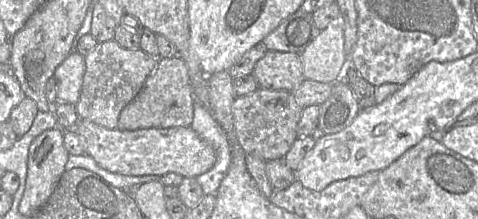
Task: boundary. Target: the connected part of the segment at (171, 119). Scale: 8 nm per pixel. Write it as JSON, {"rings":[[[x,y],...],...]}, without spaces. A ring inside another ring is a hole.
{"rings":[[[176,55],[171,58],[158,59],[157,66],[146,79],[138,95],[121,111],[117,129],[134,131],[148,128],[165,129],[171,127],[190,127],[193,118],[194,95],[189,76],[189,69],[184,60]]]}

